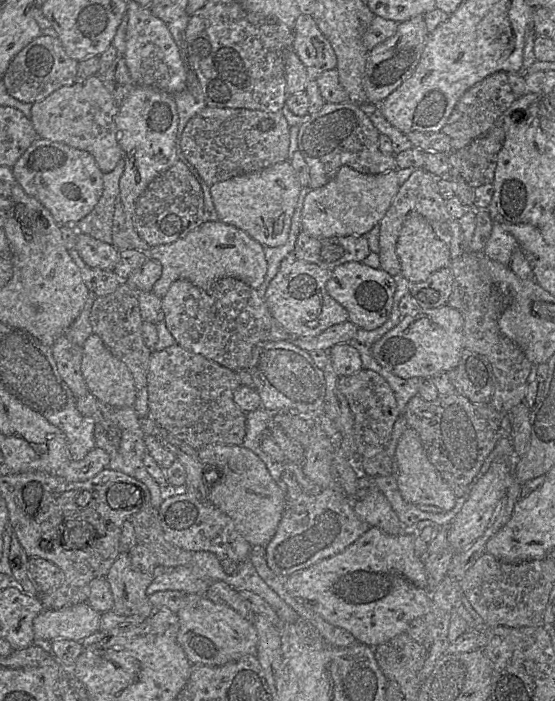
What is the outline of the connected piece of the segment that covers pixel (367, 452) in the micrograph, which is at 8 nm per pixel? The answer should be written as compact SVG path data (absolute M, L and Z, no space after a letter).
M363 368L353 375L340 376L338 385L353 414L357 454L372 457L385 450L399 416L394 391L389 383L375 371Z

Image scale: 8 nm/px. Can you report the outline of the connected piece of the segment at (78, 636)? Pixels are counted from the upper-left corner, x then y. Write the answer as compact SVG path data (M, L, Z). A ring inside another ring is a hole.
M88 602L58 610L44 609L33 621L33 645L50 644L56 639L81 642L99 631L101 615Z

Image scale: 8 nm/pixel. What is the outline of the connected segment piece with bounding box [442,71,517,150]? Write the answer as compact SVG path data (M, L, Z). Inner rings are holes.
M504 71L496 72L469 88L459 99L442 128L442 132L451 139L452 149L466 148L474 139L486 134L516 99L508 74Z

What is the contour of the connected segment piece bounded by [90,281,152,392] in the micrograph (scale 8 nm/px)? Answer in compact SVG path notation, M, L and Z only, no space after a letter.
M123 281L114 293L96 297L91 308L90 323L93 332L102 339L108 350L128 367L136 390L139 392L146 387L152 351L143 340L139 291Z

